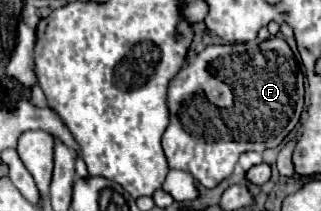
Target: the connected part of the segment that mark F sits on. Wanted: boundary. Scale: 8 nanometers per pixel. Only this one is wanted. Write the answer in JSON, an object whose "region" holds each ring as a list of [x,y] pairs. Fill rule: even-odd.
{"region":[[[271,36],[265,42],[245,42],[245,44],[209,44],[197,52],[189,64],[185,64],[177,76],[169,82],[167,90],[167,108],[169,108],[169,126],[163,134],[163,150],[173,170],[185,170],[193,174],[195,182],[205,188],[215,188],[227,176],[231,176],[239,156],[247,150],[263,152],[267,148],[279,146],[285,136],[297,126],[303,112],[303,72],[295,60],[291,48],[281,36]],[[207,76],[215,76],[227,84],[233,92],[233,106],[229,110],[191,110],[191,96],[203,94],[207,98]]]}

